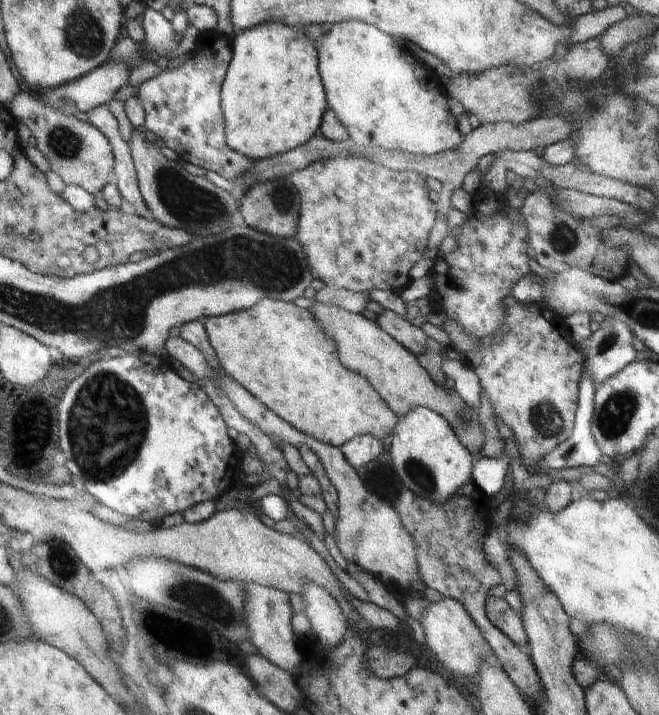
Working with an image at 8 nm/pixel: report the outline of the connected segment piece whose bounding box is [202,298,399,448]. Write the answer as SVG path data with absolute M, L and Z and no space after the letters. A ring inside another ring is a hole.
M270 298L258 300L251 308L245 310L239 310L220 317L205 317L202 320L204 330L206 330L206 336L208 336L208 342L214 352L216 352L216 358L218 358L218 364L220 364L222 370L226 372L227 376L231 376L236 380L247 392L250 392L257 400L260 400L266 406L270 408L274 414L280 416L282 420L286 420L289 424L292 424L294 428L298 428L300 432L324 442L324 444L332 447L342 447L352 438L352 436L359 436L360 434L370 434L370 436L376 436L376 438L386 438L394 432L394 426L398 424L398 416L386 406L386 402L380 398L376 393L376 390L366 381L366 378L362 378L360 374L352 374L352 371L342 366L342 362L338 362L338 346L334 342L334 338L330 338L320 322L314 318L314 314L310 314L308 310L299 308L296 304L290 302L276 301Z

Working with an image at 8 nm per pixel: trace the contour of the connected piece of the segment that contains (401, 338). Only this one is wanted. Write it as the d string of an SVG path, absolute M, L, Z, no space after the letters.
M386 309L386 312L378 314L375 322L388 334L394 338L398 344L404 346L414 356L420 356L426 348L428 337L422 331L411 323L410 319L403 318L392 310Z

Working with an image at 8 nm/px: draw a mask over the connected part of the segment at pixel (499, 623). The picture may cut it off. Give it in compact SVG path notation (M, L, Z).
M488 596L485 610L488 619L498 630L508 636L514 644L521 646L528 652L528 646L526 646L528 638L523 628L522 616L510 607L504 597Z

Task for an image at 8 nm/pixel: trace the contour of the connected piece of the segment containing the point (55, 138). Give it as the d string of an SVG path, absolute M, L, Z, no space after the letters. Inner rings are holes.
M20 90L16 98L7 100L10 110L30 129L37 140L38 150L50 165L50 171L56 172L65 184L76 184L89 194L100 195L105 186L112 181L114 154L109 139L90 122L78 120L55 107L49 106L37 93Z

